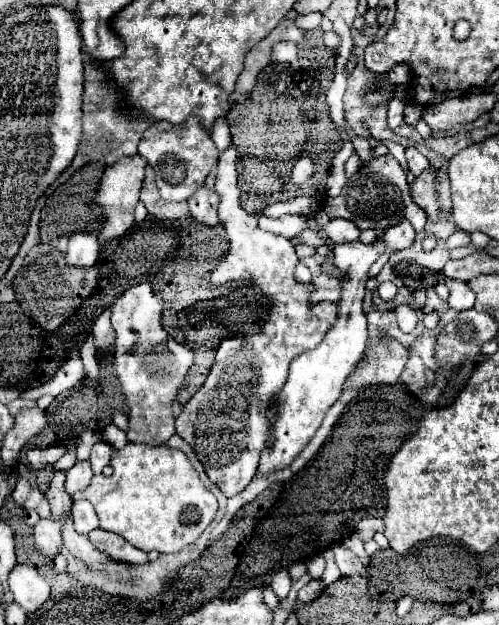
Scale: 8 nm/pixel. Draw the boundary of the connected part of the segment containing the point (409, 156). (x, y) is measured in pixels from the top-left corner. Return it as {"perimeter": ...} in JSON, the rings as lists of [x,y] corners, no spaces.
{"perimeter":[[[408,146],[408,148],[406,148],[406,160],[408,160],[408,168],[410,168],[416,176],[428,168],[428,158],[422,156],[414,146]]]}

